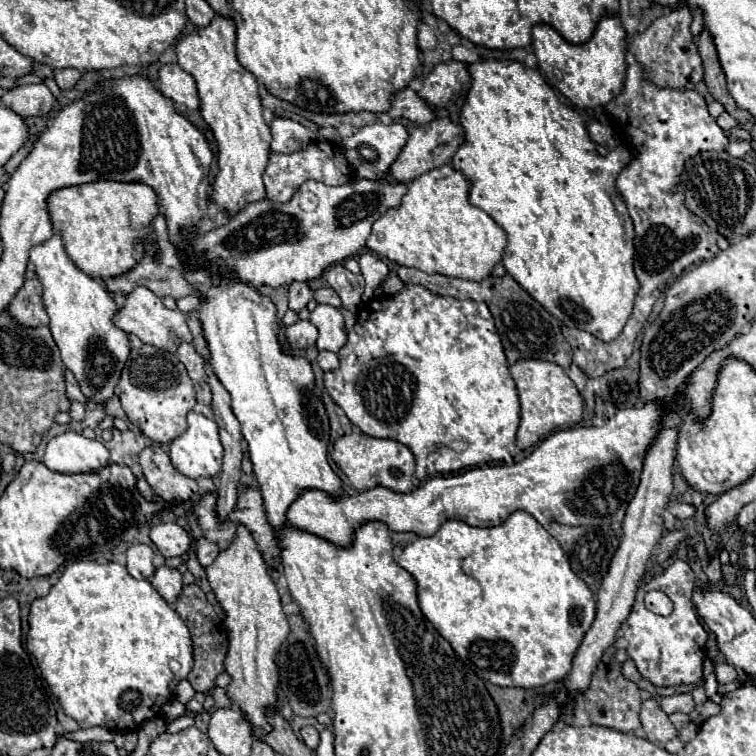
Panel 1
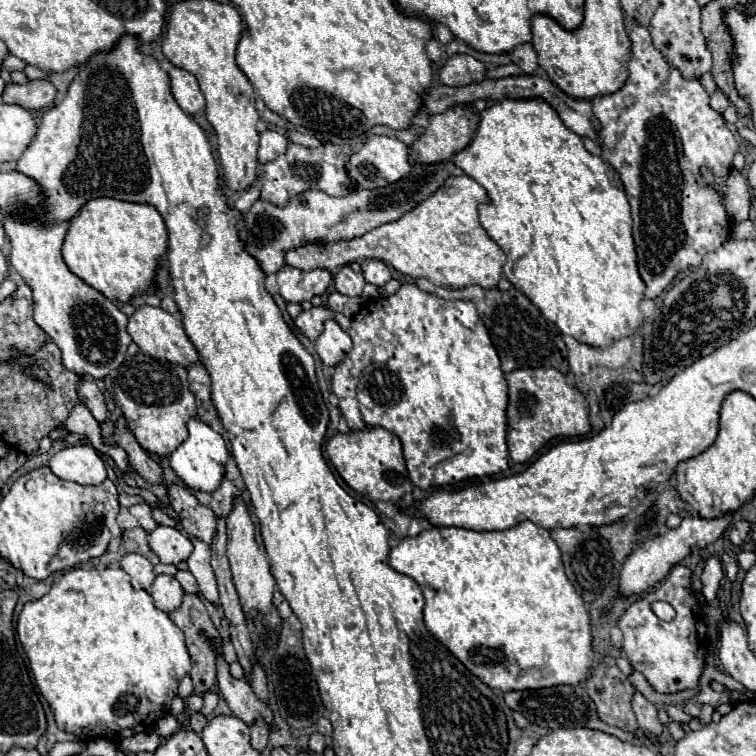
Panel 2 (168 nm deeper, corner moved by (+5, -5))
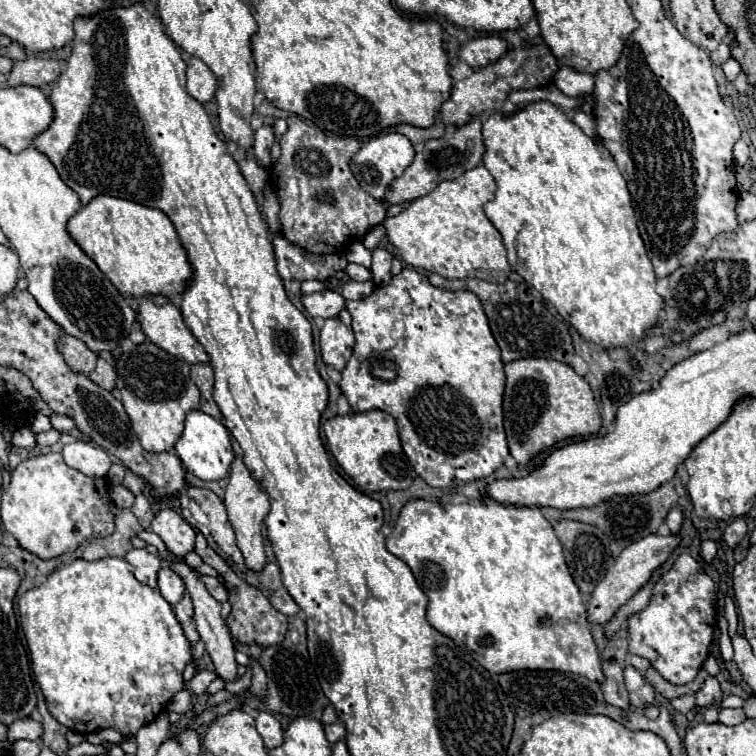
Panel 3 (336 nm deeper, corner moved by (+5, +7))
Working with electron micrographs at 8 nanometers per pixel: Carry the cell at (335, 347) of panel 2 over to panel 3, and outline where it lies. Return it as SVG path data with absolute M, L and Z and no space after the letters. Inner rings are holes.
M328 318L324 328L320 330L320 352L322 362L342 370L352 356L354 348L354 332L346 328L338 318Z

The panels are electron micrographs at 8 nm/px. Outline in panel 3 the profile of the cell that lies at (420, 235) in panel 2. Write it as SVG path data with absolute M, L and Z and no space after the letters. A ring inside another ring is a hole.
M476 166L456 180L444 180L430 194L416 198L398 216L386 218L386 236L396 246L402 260L414 268L422 268L444 278L470 276L504 284L510 276L506 248L500 232L482 208L492 200L494 188L496 182L484 166Z

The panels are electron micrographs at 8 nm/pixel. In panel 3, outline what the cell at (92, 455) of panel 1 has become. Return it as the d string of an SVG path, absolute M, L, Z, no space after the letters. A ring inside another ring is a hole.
M82 440L66 444L62 456L68 466L84 472L86 476L106 476L112 466L110 456L100 446Z

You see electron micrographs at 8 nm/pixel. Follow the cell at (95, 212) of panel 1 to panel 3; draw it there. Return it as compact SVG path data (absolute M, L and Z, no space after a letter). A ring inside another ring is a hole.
M96 196L68 220L68 232L126 298L140 298L146 294L174 298L186 290L192 278L188 254L162 210L124 198Z

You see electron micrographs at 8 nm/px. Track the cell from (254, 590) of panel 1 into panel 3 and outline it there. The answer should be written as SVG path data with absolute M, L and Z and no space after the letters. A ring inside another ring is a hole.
M236 454L236 460L232 462L230 468L230 482L226 488L226 496L224 496L224 506L228 510L228 518L230 524L236 532L236 544L244 554L246 566L254 572L264 568L266 556L264 556L264 544L262 544L262 522L270 512L270 498L266 494L266 490L260 486L260 482L256 478L252 478L250 470L246 468L246 464L242 462L242 454Z

